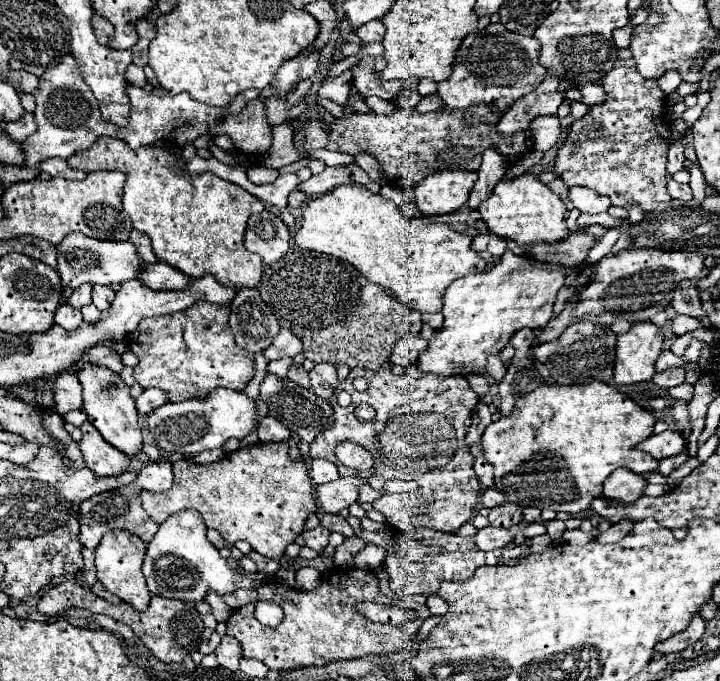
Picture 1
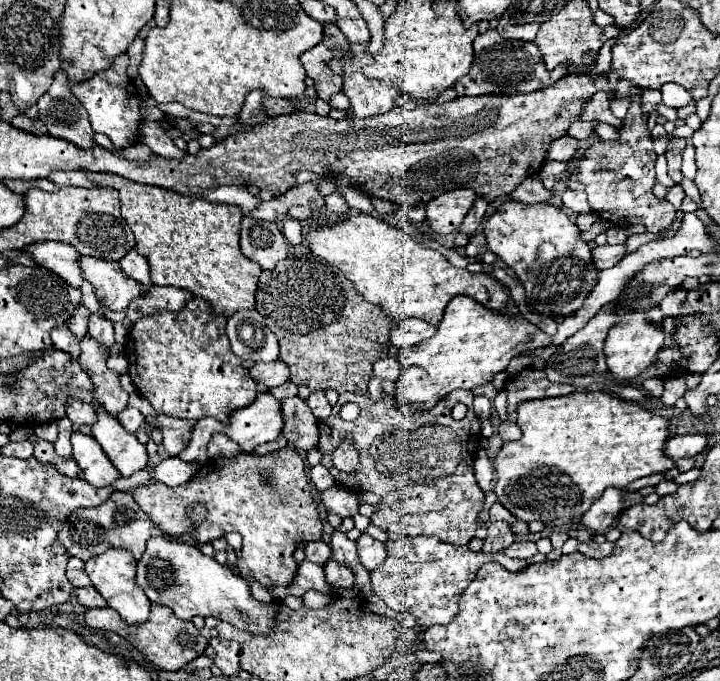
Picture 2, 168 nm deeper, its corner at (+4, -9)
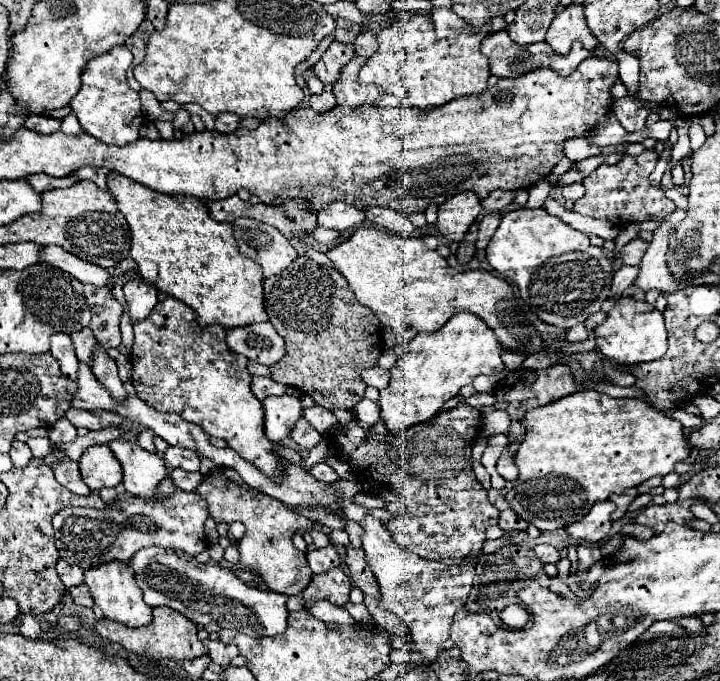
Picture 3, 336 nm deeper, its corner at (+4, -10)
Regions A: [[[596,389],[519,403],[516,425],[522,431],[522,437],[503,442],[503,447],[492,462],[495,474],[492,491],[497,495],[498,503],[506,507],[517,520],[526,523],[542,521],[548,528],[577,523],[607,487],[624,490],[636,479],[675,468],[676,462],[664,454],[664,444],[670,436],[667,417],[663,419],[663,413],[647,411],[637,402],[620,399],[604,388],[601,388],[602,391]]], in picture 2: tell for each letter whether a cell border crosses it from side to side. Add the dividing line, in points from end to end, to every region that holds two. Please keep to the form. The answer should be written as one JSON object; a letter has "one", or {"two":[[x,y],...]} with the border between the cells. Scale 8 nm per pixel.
{"A":"one"}

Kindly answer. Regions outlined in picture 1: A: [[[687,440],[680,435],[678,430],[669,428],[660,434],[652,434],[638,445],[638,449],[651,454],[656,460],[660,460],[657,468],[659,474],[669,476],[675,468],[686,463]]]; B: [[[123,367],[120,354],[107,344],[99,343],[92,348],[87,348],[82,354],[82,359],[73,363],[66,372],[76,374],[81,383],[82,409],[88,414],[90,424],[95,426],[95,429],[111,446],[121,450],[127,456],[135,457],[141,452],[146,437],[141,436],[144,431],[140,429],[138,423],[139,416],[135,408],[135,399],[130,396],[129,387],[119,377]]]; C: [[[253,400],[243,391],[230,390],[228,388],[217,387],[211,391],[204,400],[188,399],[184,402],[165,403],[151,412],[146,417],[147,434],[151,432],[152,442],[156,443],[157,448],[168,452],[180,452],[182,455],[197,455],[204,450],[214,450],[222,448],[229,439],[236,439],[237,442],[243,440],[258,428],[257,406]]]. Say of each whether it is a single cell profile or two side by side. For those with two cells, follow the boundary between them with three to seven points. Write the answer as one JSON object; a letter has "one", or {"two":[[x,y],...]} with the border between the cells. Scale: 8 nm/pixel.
{"A":{"two":[[686,449],[676,455],[664,457],[660,461]]},"B":{"two":[[75,373],[85,364],[95,363],[103,365],[118,374]]},"C":"one"}

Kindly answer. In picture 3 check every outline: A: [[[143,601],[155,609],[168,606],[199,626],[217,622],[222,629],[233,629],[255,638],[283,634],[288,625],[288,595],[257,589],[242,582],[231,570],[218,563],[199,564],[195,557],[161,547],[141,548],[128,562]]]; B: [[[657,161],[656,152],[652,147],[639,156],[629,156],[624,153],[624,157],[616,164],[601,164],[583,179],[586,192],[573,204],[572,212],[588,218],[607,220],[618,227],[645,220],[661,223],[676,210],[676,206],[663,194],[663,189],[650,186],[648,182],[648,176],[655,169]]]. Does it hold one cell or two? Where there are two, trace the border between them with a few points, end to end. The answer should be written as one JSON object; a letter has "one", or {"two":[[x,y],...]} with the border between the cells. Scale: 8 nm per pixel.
{"A":"one","B":"one"}

